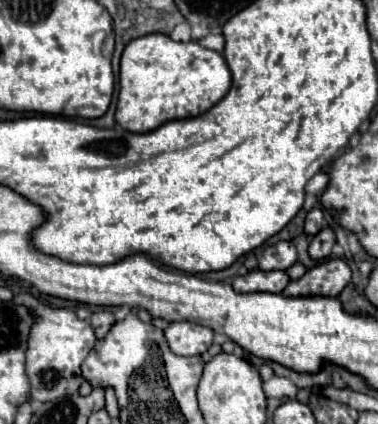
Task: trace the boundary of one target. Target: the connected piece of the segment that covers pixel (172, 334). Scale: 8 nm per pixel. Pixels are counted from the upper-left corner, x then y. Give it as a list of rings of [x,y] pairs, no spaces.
[[[171,322],[165,328],[165,340],[175,354],[197,356],[211,346],[213,330],[193,322]]]

